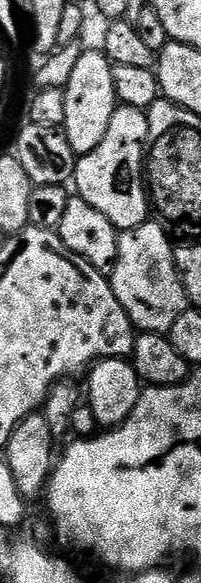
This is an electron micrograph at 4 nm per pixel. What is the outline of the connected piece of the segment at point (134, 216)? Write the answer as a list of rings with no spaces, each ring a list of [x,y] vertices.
[[[116,106],[113,117],[109,117],[109,129],[105,129],[105,137],[101,137],[101,145],[93,149],[88,155],[78,156],[73,187],[76,187],[78,198],[89,201],[97,213],[105,213],[109,221],[120,232],[133,229],[137,225],[148,222],[149,192],[145,186],[145,148],[148,146],[149,121],[146,111],[136,107]]]

